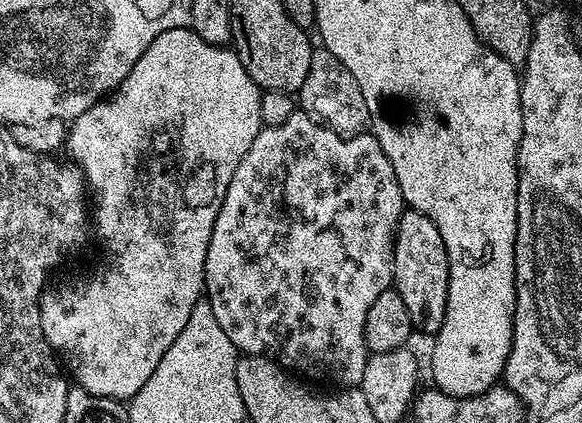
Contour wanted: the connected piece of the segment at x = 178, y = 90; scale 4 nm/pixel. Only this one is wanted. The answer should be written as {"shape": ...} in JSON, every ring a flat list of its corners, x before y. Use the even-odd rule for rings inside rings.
{"shape":[[190,27,165,30,165,34,157,34,157,38,153,38,153,42,149,42,145,54,141,54,141,58,137,58,133,70,119,83,118,88,116,88,114,92,102,97,89,110,85,110,85,114,81,114,77,119,70,121,65,148,66,151,71,151,72,157,70,156,70,159,73,161,75,167,82,170,83,178,90,195,91,192,95,195,95,204,93,200,93,236,94,239,95,236,99,239,99,248,103,251,103,261,101,261,88,276,83,276,80,280,73,281,72,284,63,284,60,288,54,288,54,286,48,287,43,293,43,299,39,302,39,317,41,318,43,333,49,342,52,352,61,357,70,379,74,381,78,387,84,388,85,391,94,396,104,396,110,400,127,402,130,401,132,396,137,394,137,390,141,390,141,386,145,386,145,382,149,382,149,378,153,375,153,370,157,370,157,362,161,362,161,358,165,358,165,350,169,350,169,346,173,346,173,341,176,340,177,334,181,334,181,330,185,330,185,322,189,322,189,314,193,314,193,306,197,306,197,302,204,295,203,275,205,274,205,254,211,241,213,226,217,222,217,214,221,210,221,202,225,198,225,190,229,190,229,182,233,182,233,170,237,170,241,158,245,158,249,146,253,146,253,138,257,138,257,134,262,127,261,89,253,82,253,78,249,78,245,66,241,66,241,58,239,55,230,47,205,42,205,38,201,38,196,32,191,31]]}

